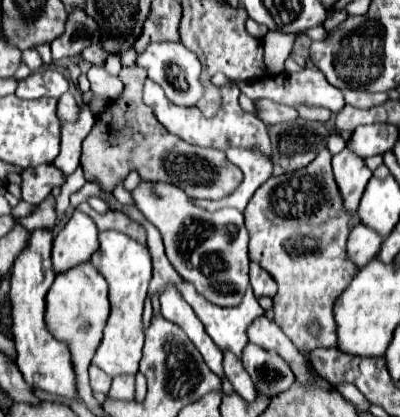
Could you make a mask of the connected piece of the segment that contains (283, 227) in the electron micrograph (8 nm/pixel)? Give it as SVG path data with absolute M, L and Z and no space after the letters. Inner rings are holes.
M329 149L321 151L317 159L309 163L305 169L285 173L279 177L269 177L255 191L249 205L245 207L245 227L249 231L249 259L261 265L269 275L273 275L277 283L277 295L273 297L275 311L273 321L295 343L295 347L303 351L303 355L317 347L337 347L337 325L333 319L333 303L357 273L357 265L353 265L345 247L347 235L355 223L359 223L357 211L349 213L341 203L341 191L333 179ZM309 321L317 321L321 325L321 333L317 337L311 337L305 331Z

